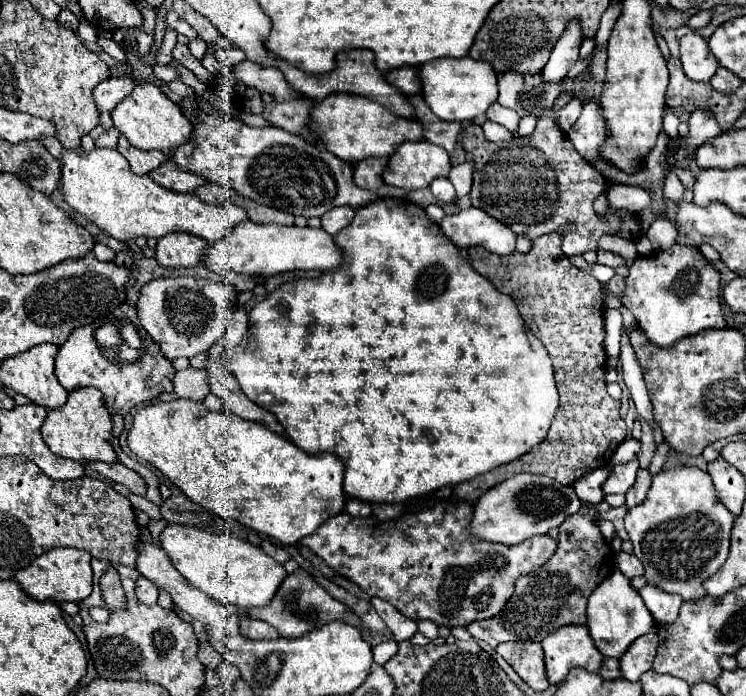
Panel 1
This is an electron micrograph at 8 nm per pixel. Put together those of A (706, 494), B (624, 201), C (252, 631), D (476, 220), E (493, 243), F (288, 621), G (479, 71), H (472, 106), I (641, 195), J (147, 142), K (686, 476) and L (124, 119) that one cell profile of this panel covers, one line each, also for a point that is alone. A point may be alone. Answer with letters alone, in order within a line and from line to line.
A K
B I
C
D E
F
G H
J L

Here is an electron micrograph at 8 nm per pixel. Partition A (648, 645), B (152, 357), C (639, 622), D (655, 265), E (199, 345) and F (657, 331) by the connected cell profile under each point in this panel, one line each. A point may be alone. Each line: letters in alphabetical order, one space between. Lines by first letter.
A
B
C
D F
E

